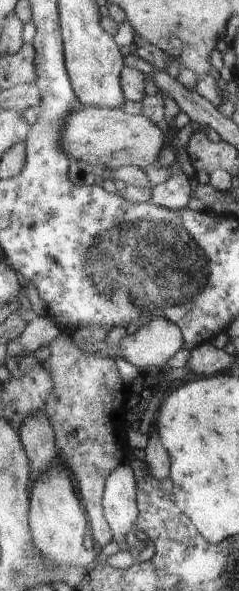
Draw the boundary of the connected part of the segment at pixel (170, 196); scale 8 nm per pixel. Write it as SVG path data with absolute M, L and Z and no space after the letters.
M178 162L175 164L171 178L162 184L155 185L153 192L151 201L153 204L175 211L187 209L194 195L194 189L189 184L189 177L181 170Z

